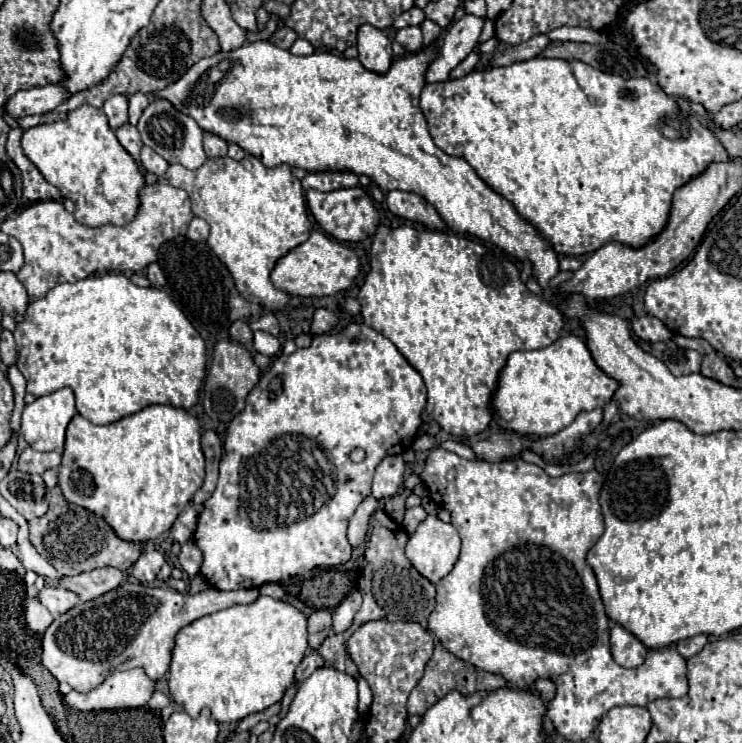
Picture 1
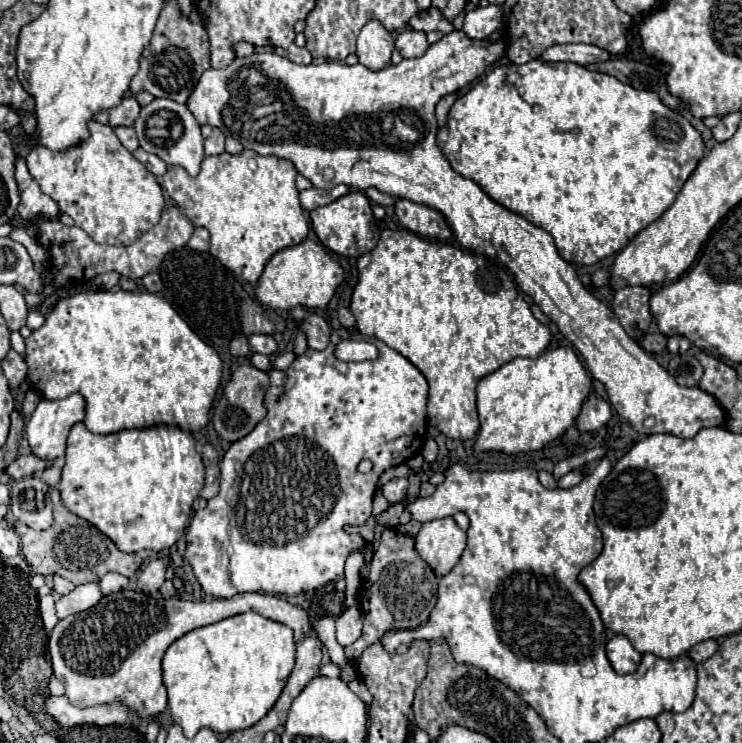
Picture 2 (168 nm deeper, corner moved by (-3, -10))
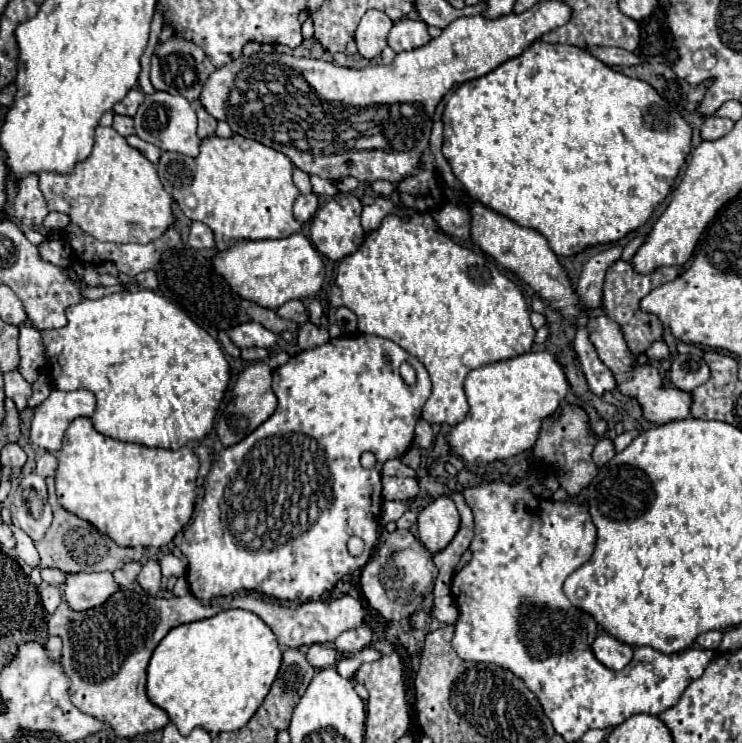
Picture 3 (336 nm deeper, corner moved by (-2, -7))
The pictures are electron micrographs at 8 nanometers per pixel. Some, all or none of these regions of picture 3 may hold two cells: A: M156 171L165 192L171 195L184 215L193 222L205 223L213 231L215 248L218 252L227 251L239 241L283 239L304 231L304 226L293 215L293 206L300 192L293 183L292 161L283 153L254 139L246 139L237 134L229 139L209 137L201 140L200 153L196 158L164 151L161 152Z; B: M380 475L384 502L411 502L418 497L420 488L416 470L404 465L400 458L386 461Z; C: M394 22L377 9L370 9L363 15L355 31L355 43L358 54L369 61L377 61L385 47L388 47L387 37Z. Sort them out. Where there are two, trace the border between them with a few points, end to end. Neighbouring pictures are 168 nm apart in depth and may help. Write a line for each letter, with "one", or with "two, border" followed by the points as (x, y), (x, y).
A: one
B: two, border (381, 477), (384, 475), (394, 475), (416, 478)
C: one

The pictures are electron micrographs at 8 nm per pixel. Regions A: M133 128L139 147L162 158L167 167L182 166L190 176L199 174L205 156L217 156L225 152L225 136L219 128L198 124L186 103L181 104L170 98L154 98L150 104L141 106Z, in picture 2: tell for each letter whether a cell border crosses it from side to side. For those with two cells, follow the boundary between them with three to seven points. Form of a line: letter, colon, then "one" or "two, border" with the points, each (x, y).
A: two, border (201, 125), (200, 132), (203, 138), (202, 146), (205, 155)

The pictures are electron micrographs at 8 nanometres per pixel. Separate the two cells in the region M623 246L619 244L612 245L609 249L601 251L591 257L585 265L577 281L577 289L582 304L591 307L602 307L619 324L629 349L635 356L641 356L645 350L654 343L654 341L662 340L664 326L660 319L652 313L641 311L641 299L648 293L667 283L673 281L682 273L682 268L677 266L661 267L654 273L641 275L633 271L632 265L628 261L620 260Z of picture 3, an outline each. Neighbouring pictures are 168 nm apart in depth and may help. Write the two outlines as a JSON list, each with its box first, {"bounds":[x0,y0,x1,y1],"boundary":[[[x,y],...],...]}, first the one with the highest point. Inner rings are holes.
[{"bounds":[577,245,623,307],"boundary":[[[612,245],[591,257],[585,265],[577,281],[577,289],[582,304],[591,307],[602,307],[602,289],[604,287],[607,268],[620,260],[623,246]]]},{"bounds":[602,260,682,356],"boundary":[[[617,260],[613,265],[607,268],[604,287],[602,289],[602,309],[609,314],[619,324],[629,349],[635,356],[641,356],[645,350],[654,343],[654,341],[662,340],[664,326],[661,324],[660,319],[652,313],[641,311],[641,299],[648,293],[667,283],[673,281],[679,274],[682,273],[682,268],[677,266],[661,267],[654,273],[648,275],[641,275],[633,271],[632,265],[628,261]]]}]

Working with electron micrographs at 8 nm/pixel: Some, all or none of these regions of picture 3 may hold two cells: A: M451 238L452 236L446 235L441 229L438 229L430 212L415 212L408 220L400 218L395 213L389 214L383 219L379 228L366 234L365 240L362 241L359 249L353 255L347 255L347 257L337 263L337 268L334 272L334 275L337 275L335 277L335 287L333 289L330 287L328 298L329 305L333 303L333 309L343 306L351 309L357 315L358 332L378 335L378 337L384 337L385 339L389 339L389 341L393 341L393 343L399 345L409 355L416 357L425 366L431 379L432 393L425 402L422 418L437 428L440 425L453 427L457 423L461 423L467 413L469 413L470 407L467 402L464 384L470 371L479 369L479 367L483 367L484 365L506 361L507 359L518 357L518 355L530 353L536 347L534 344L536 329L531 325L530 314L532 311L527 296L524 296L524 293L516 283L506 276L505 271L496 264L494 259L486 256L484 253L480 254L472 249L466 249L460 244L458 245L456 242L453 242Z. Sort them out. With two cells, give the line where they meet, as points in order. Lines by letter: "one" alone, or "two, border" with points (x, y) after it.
A: one

